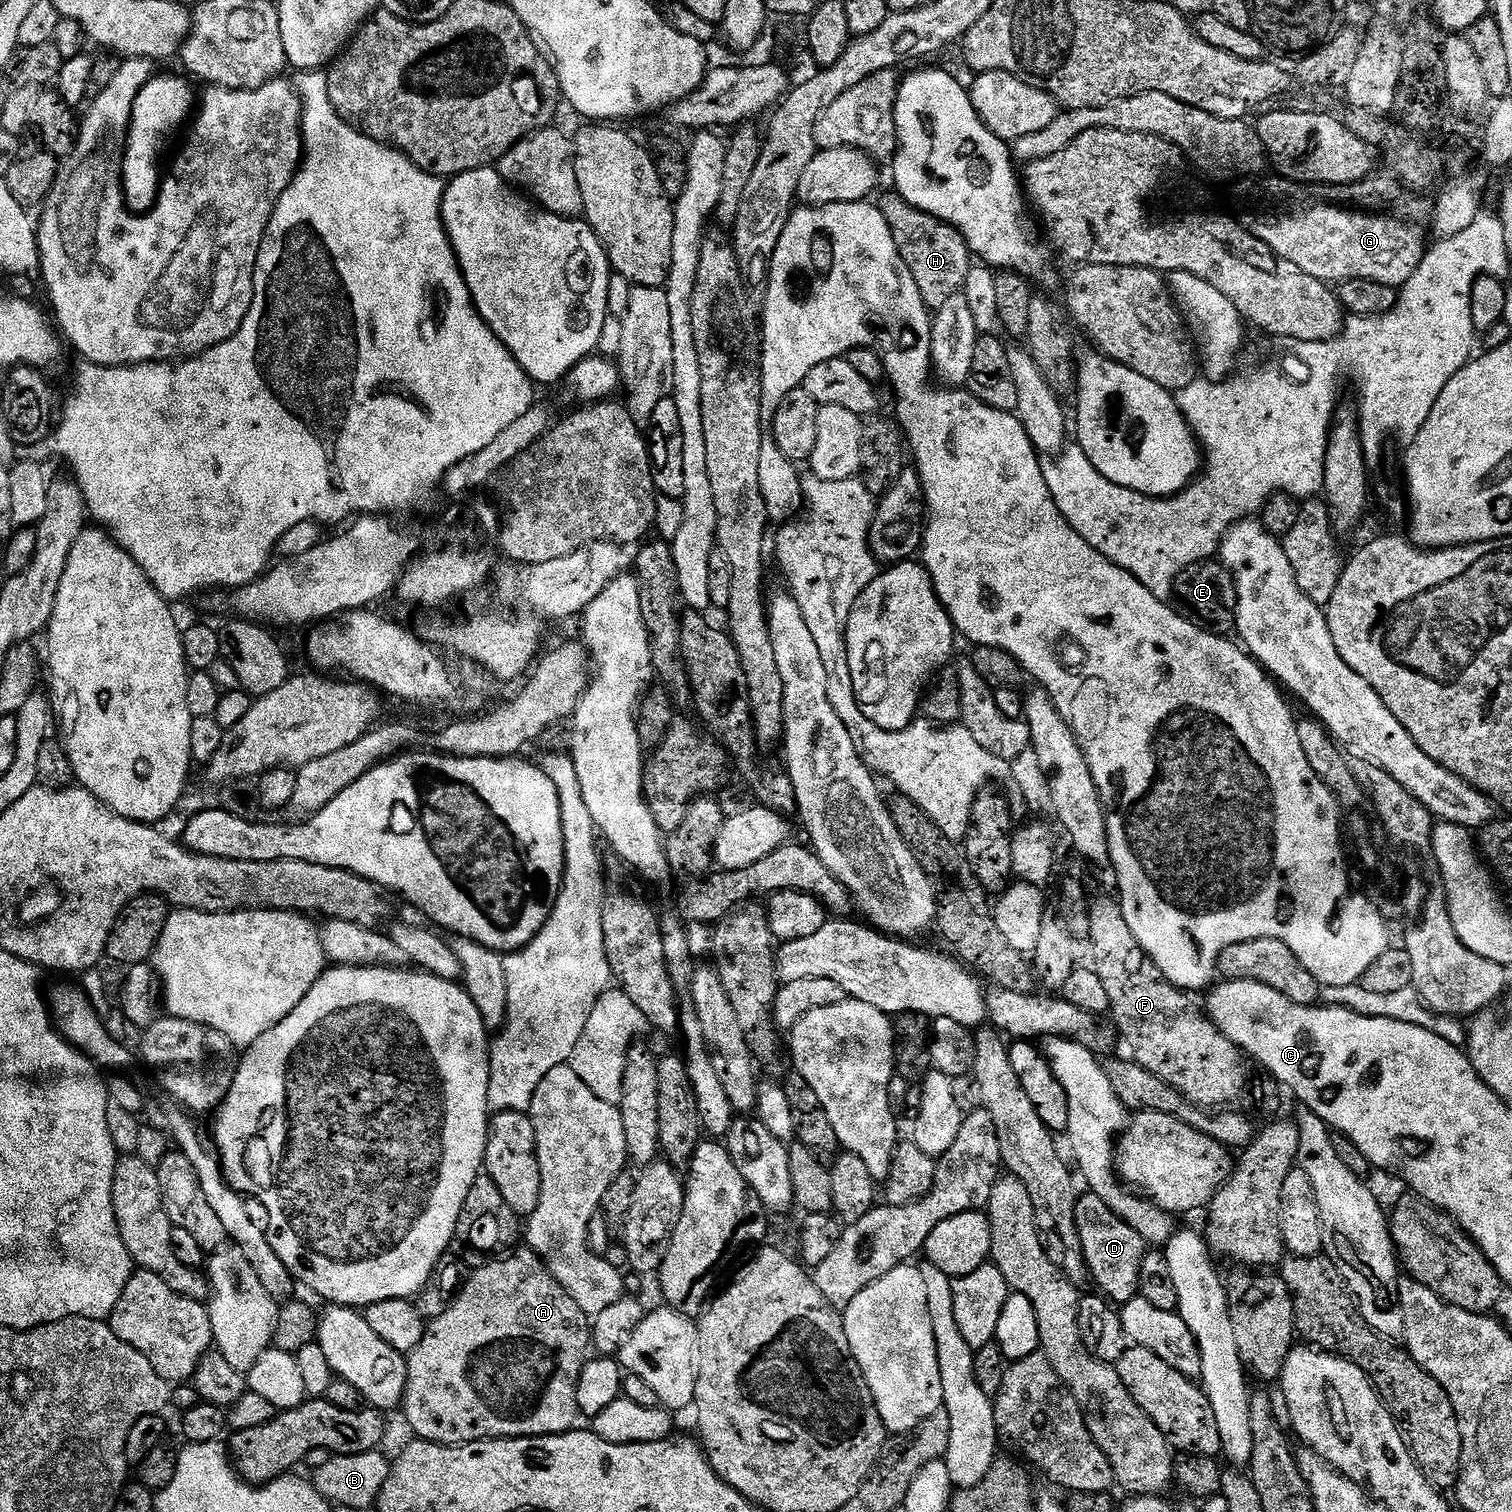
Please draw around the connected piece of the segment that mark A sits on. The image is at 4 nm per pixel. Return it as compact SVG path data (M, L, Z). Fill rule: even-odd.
M531 1250L513 1251L503 1258L493 1258L481 1263L476 1273L465 1279L454 1303L438 1318L434 1318L424 1329L422 1342L413 1352L407 1353L408 1381L404 1391L402 1413L408 1419L410 1427L421 1440L435 1444L473 1444L479 1440L511 1440L513 1436L557 1436L573 1431L576 1420L581 1419L578 1406L578 1382L585 1364L590 1359L590 1317L581 1310L578 1302L550 1273L543 1259Z

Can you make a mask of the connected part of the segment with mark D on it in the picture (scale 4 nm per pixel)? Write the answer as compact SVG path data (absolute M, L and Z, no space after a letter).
M1084 1194L1076 1202L1076 1225L1082 1238L1084 1261L1088 1266L1091 1283L1096 1283L1099 1295L1116 1306L1123 1306L1136 1299L1140 1291L1140 1271L1144 1255L1150 1251L1149 1245L1102 1198Z

